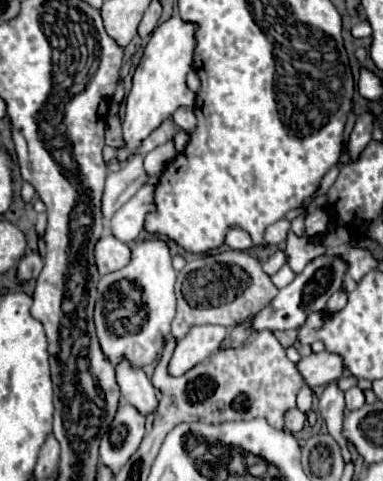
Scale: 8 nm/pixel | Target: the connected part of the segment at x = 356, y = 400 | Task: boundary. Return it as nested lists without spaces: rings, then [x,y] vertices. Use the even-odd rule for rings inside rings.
[[[357,386],[349,388],[349,390],[345,392],[345,404],[347,404],[347,410],[357,410],[357,408],[361,408],[361,406],[365,404],[363,392],[361,392]]]

